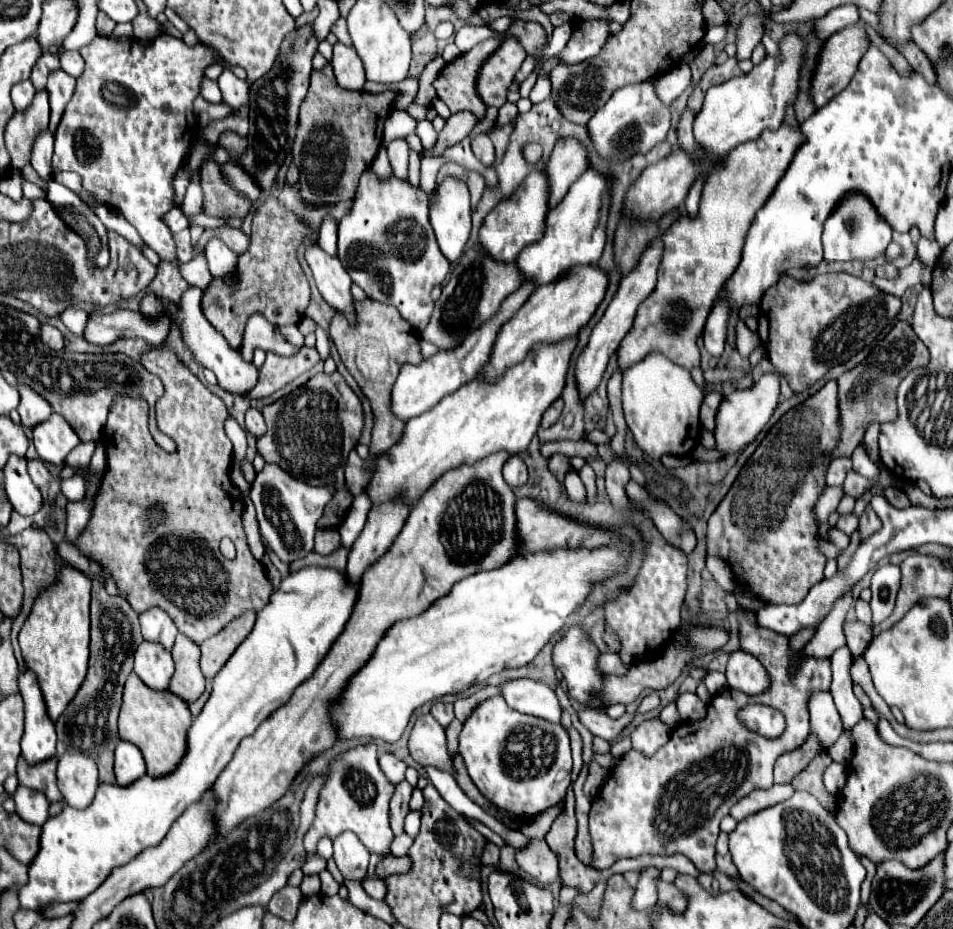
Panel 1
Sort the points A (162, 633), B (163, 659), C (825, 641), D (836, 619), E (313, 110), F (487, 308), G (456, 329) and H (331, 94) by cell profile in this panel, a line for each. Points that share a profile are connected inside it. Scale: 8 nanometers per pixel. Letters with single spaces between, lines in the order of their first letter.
A
B
C D
E H
F G

